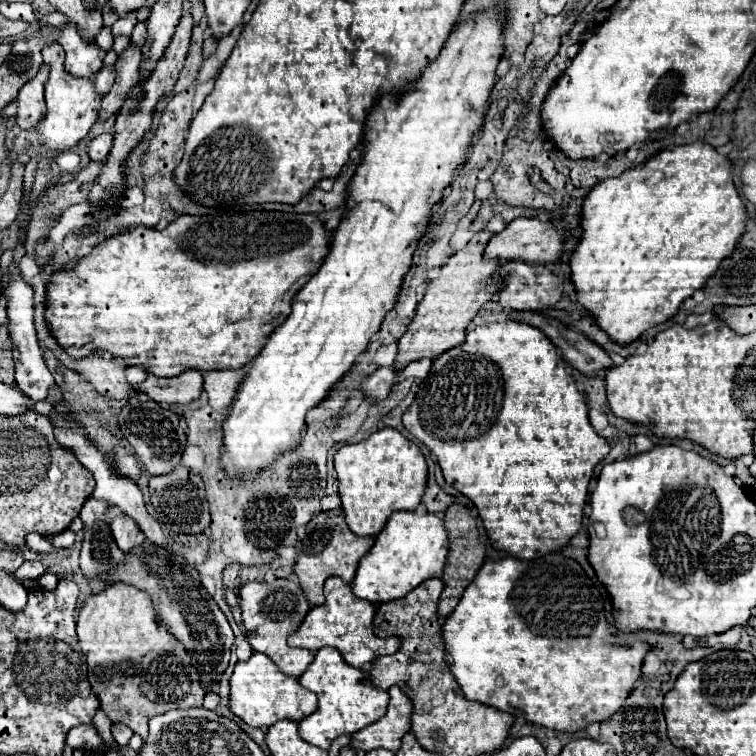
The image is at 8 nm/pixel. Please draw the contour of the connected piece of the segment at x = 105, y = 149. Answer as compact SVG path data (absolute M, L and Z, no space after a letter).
M110 132L96 136L96 138L90 142L90 146L88 146L88 156L90 156L90 160L104 160L106 154L110 152L112 140L114 140L114 136L112 136Z

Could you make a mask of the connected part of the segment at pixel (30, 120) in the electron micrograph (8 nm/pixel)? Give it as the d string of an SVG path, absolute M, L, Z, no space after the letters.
M42 66L34 80L30 80L16 98L16 124L22 130L36 128L38 122L46 116L46 104L44 104L44 84L46 84L48 68Z

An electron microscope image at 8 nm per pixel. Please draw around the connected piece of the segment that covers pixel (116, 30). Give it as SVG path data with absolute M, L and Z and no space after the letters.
M136 12L134 14L126 14L126 18L120 18L114 26L112 26L112 34L118 36L118 34L124 34L124 36L130 36L132 34L132 28L136 26Z

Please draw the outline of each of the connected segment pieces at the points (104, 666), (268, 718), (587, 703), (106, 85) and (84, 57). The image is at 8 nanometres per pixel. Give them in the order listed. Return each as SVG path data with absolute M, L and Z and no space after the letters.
M110 584L102 592L92 594L92 598L86 598L78 614L78 638L88 662L88 680L92 692L100 700L100 708L110 716L112 722L126 724L132 728L132 732L140 734L142 740L148 738L148 720L152 716L172 708L202 706L206 690L200 684L198 672L192 668L188 650L174 636L170 636L158 618L154 620L152 600L142 590L136 590L128 584Z
M254 652L246 662L238 662L230 676L230 712L238 716L242 722L254 728L268 728L278 720L294 720L300 722L308 714L316 712L318 700L316 694L302 688L296 678L282 674L274 662L260 652Z
M558 552L534 560L508 556L486 562L442 626L446 660L464 698L502 712L514 708L518 712L508 714L524 716L528 722L556 732L578 732L592 722L604 722L624 704L638 682L642 660L650 646L642 642L636 642L630 648L610 646L604 642L606 636L608 622L600 590L576 560Z
M112 66L112 68L102 68L102 70L96 74L96 78L94 78L96 92L104 96L104 94L110 90L110 86L114 84L114 78L116 78L116 74L114 74L114 66Z
M66 22L58 44L66 52L66 70L70 74L80 78L94 78L94 74L102 68L106 52L96 42L86 42L86 38L78 34L78 26L74 26L72 22Z

